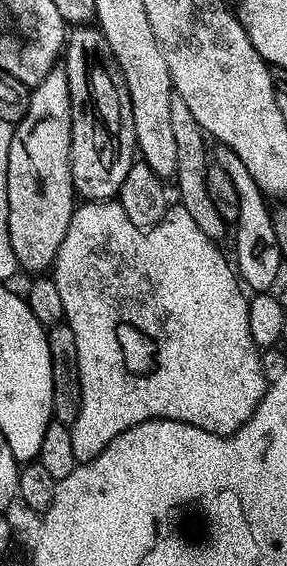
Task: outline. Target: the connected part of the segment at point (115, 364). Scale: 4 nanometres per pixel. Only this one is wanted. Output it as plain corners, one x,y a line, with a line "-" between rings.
95,200
78,203
74,207
67,234
63,238
63,246
59,246
59,254
53,260
51,278
63,301
64,323
69,325
71,334
75,334
81,383
81,409
79,418
75,418
71,425
71,446
75,450
78,464
85,464
88,460
96,458
115,437
123,434
123,430
148,420
178,420
184,424
199,426
211,434
230,436
232,432
238,432
253,416
253,411
261,405
267,381
261,369
261,352
252,340
251,329
248,326
247,292
230,257
228,260
217,248
220,248
218,241
207,238
207,234
203,234
203,230
195,226
195,218
191,218
191,214
187,214
187,210
180,206
170,206
160,224
148,230
136,228
127,218
127,214
123,214
120,202

